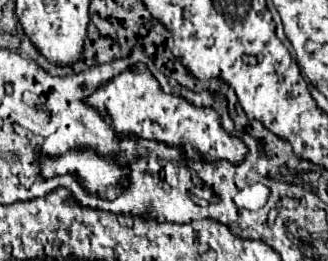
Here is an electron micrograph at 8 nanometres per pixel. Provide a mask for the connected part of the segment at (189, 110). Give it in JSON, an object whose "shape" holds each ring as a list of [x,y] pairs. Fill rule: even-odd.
{"shape":[[[135,64],[131,70],[125,70],[101,84],[91,96],[85,98],[85,104],[97,108],[119,138],[133,136],[139,140],[157,140],[173,148],[181,148],[185,158],[189,158],[187,150],[201,150],[205,156],[211,154],[211,162],[227,160],[237,166],[249,152],[243,140],[229,136],[223,130],[221,116],[215,108],[201,108],[183,96],[165,94],[145,64]]]}

